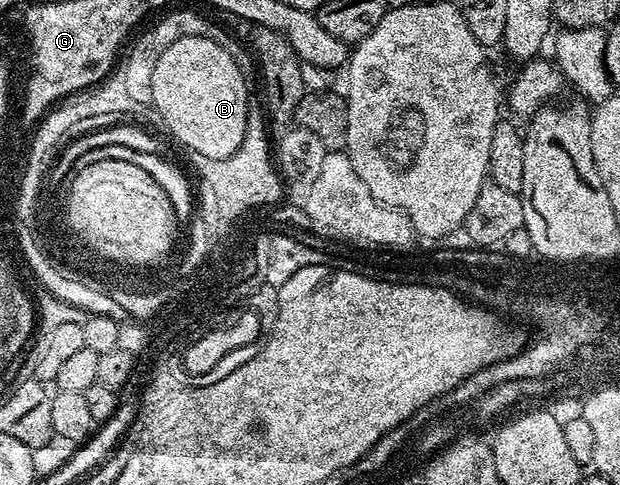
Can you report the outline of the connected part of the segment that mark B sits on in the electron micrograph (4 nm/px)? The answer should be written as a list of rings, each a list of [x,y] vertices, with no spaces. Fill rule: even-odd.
[[[179,37],[175,45],[163,49],[163,57],[155,64],[155,77],[151,77],[153,107],[161,114],[165,127],[190,152],[209,158],[229,158],[243,144],[245,130],[251,118],[249,112],[249,86],[239,65],[231,61],[231,53],[207,37]]]

